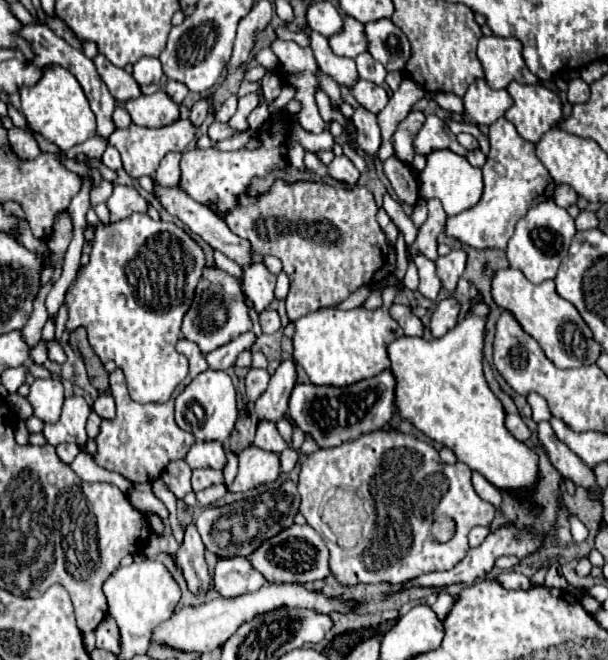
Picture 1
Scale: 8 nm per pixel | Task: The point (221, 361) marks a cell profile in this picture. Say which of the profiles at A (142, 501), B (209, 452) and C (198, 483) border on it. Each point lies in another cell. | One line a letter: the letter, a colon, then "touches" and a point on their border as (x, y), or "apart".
A: apart
B: apart
C: apart

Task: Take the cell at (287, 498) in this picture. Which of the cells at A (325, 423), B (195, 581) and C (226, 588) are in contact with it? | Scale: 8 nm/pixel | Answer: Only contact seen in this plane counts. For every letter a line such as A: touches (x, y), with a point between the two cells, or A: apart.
A: apart
B: touches (199, 535)
C: touches (232, 558)

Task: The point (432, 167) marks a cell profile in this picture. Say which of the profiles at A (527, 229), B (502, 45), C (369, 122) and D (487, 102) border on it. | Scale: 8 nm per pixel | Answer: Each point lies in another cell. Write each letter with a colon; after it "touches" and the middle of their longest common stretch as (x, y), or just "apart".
A: apart
B: apart
C: apart
D: apart

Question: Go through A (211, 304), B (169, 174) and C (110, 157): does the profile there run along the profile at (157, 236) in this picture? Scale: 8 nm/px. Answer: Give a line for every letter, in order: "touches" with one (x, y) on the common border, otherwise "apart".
A: touches (192, 300)
B: apart
C: apart

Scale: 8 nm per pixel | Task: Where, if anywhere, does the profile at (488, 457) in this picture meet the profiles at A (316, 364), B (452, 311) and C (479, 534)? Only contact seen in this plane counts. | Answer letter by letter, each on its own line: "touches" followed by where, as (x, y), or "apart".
A: touches (388, 351)
B: touches (449, 330)
C: apart

